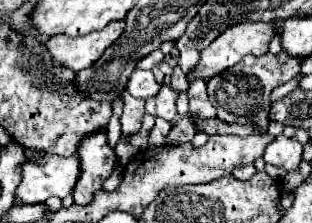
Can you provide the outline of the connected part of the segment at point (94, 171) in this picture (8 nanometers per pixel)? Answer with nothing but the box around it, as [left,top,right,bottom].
[72,132,116,204]

